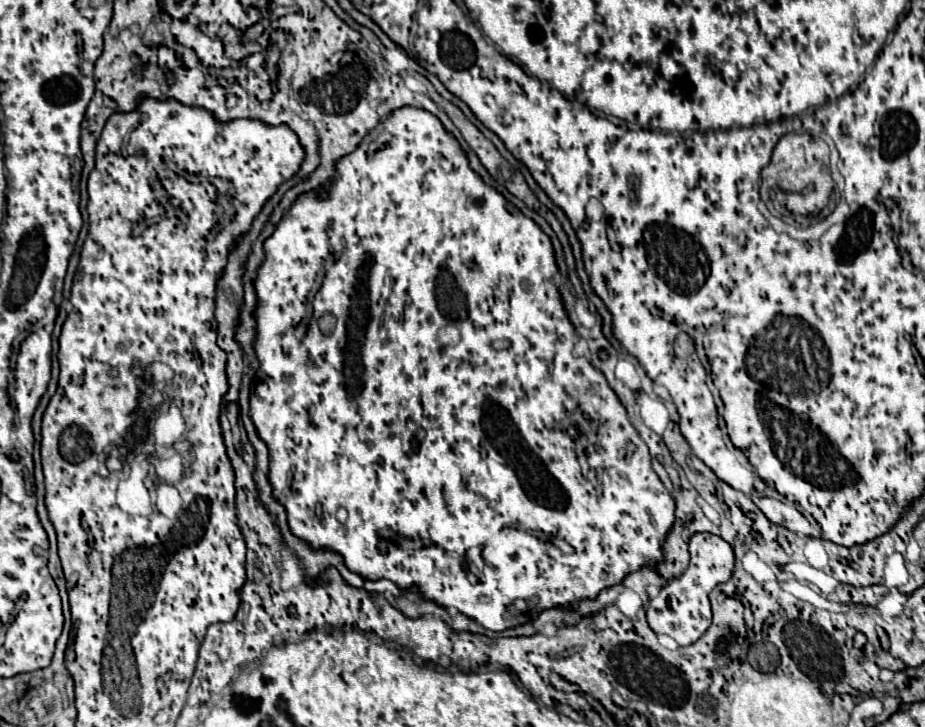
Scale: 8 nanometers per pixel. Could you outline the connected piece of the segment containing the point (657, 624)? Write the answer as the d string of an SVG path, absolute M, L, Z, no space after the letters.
M702 534L700 536L700 550L696 562L690 562L688 570L680 578L672 578L666 582L656 598L650 598L646 606L646 620L648 626L656 634L672 636L680 646L688 646L696 642L712 624L712 611L709 594L716 584L726 582L734 570L734 554L732 546L724 542L720 536Z

